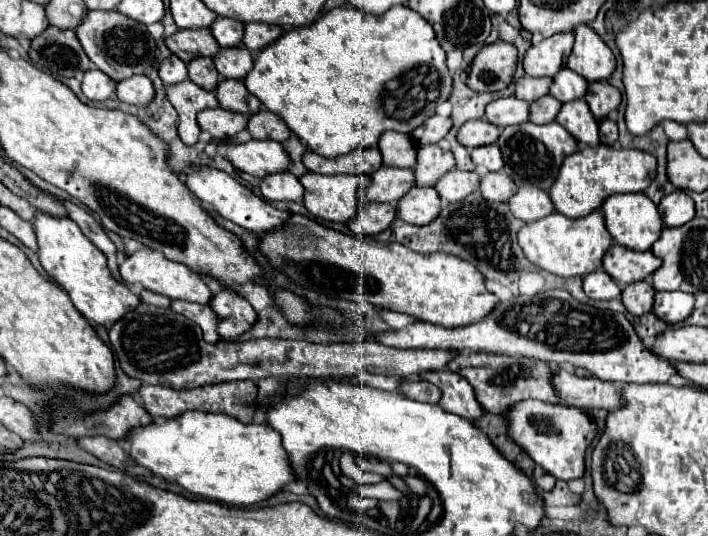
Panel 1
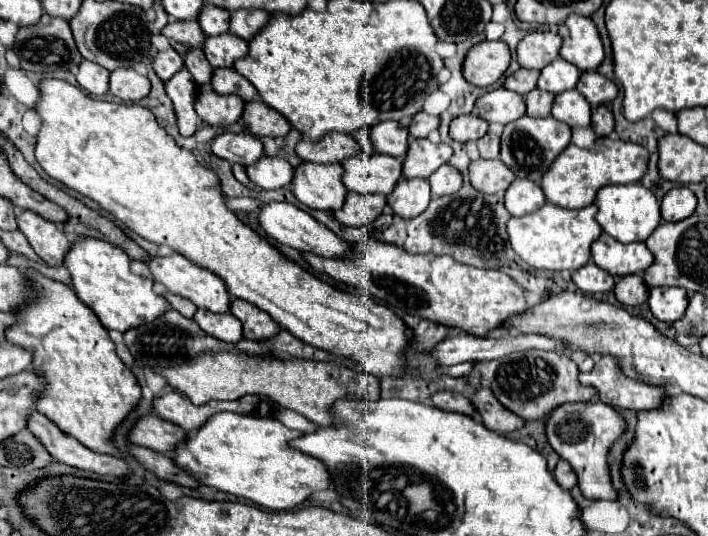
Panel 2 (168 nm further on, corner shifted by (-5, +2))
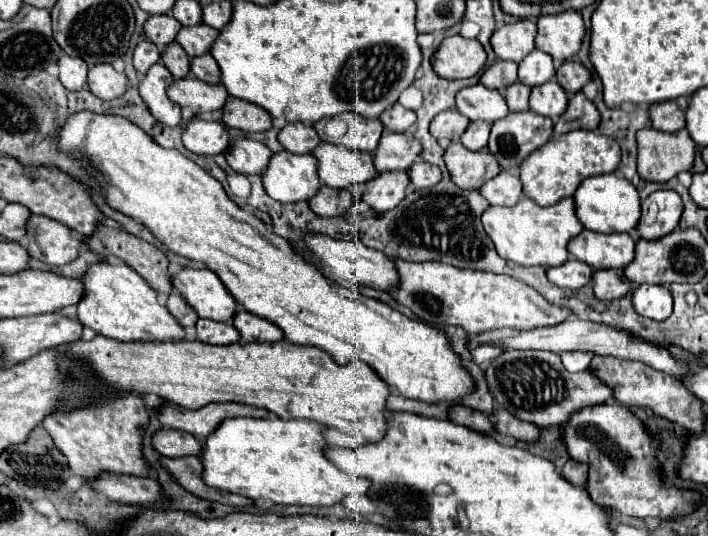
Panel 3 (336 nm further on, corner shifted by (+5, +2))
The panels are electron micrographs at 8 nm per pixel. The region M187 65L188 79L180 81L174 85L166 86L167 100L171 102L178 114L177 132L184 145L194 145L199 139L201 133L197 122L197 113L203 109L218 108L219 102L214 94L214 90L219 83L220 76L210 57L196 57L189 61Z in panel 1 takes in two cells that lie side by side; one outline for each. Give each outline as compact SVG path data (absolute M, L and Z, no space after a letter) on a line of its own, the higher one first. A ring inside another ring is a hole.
M196 57L187 65L188 79L207 91L214 91L220 76L210 57Z
M185 79L166 86L167 100L178 114L177 132L184 145L194 145L201 133L197 113L203 109L218 108L214 91L207 91L193 81Z

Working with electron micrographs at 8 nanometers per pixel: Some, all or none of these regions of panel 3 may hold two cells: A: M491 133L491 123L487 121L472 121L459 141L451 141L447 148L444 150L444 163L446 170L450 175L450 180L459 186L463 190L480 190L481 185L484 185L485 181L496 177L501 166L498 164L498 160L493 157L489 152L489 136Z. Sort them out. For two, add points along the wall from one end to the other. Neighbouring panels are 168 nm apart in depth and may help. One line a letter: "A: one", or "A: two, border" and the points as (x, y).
A: two, border (460, 139), (466, 148), (473, 151), (483, 146), (488, 146)

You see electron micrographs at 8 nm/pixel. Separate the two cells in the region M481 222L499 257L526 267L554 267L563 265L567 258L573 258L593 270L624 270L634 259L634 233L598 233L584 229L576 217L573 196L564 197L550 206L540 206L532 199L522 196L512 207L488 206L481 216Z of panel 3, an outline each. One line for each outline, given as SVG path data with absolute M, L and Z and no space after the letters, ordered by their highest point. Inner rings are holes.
M522 196L512 207L488 206L481 216L481 222L499 257L526 267L563 265L569 258L568 241L584 230L584 226L576 217L573 196L564 197L563 200L550 206L540 206L532 199Z
M584 229L568 241L569 258L578 259L593 270L624 270L634 259L634 233L598 233Z

